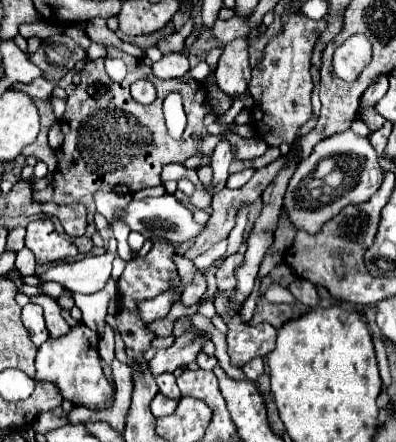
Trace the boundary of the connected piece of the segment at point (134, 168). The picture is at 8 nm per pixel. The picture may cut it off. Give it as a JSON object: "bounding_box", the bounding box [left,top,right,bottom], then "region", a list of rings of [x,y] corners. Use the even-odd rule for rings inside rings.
{"bounding_box":[33,47,223,253],"region":[[[107,47],[107,57],[109,59],[123,59],[127,63],[127,77],[121,83],[115,83],[107,77],[103,61],[105,59],[95,59],[85,63],[85,67],[79,71],[81,83],[79,85],[69,85],[67,91],[67,111],[61,119],[61,131],[63,131],[63,153],[65,159],[59,163],[55,171],[55,183],[49,185],[43,191],[35,191],[33,199],[37,203],[83,203],[87,207],[87,231],[81,237],[69,237],[77,247],[79,253],[89,253],[93,247],[91,235],[95,233],[95,203],[93,203],[93,193],[97,189],[103,191],[113,191],[113,193],[135,193],[147,187],[157,187],[161,185],[161,169],[167,163],[185,163],[195,151],[201,151],[203,155],[211,155],[215,149],[215,143],[223,139],[223,135],[209,135],[203,117],[207,113],[213,113],[215,107],[211,105],[209,93],[203,83],[195,81],[189,71],[183,77],[177,79],[159,79],[153,75],[153,69],[143,63],[143,59],[135,59],[127,53],[123,53],[117,47]],[[137,79],[149,79],[157,87],[157,99],[153,105],[141,105],[137,103],[129,87]],[[179,91],[183,95],[183,105],[185,105],[185,115],[187,115],[187,127],[185,133],[179,141],[171,139],[165,127],[163,119],[163,99],[167,93]],[[193,133],[201,133],[205,139],[201,143],[193,141]]]}

